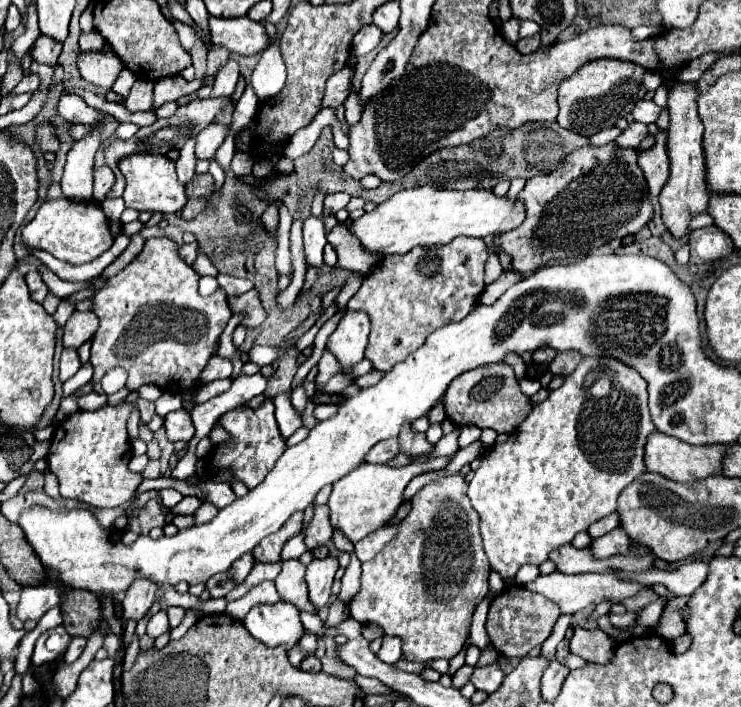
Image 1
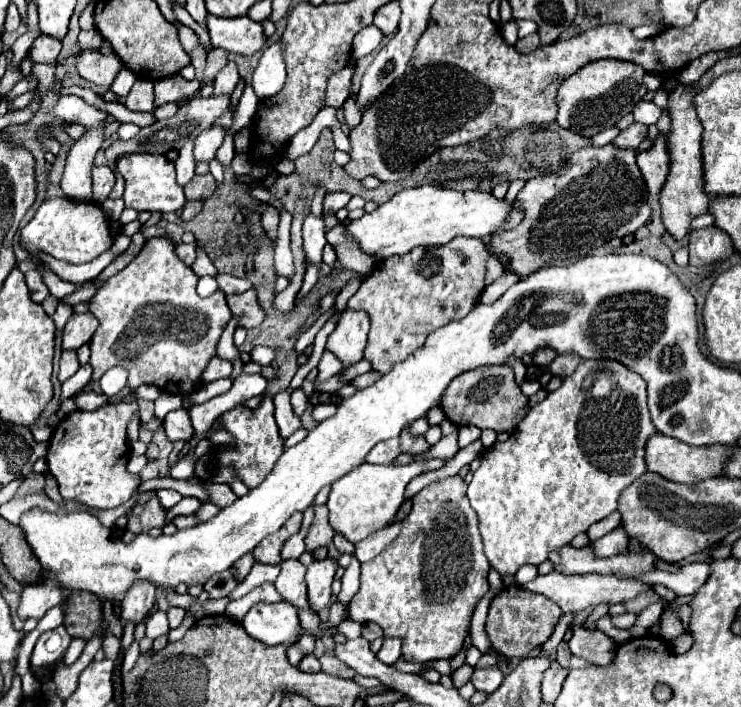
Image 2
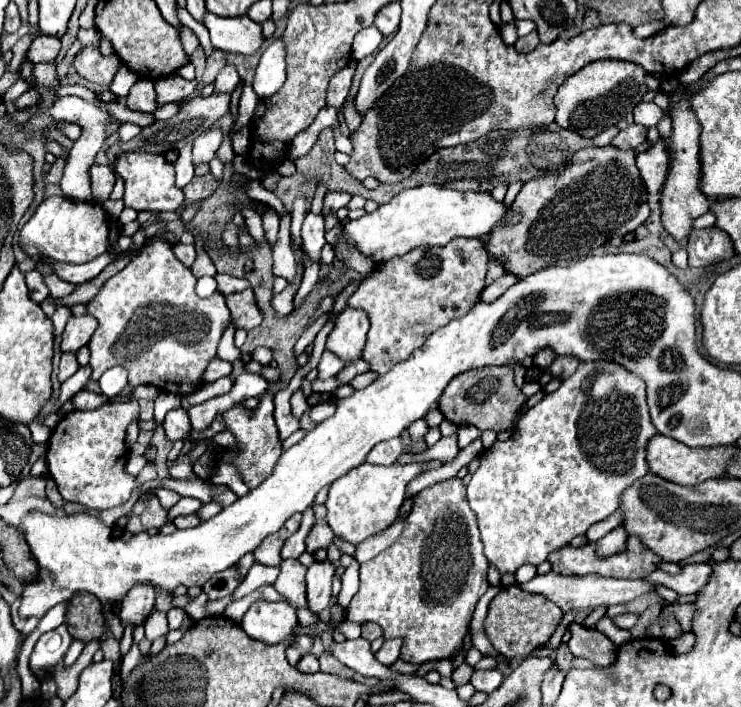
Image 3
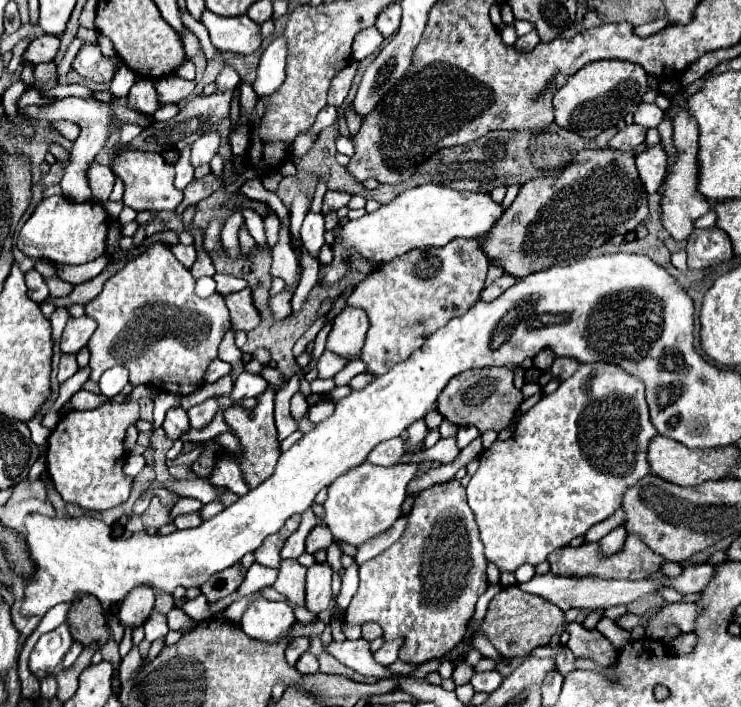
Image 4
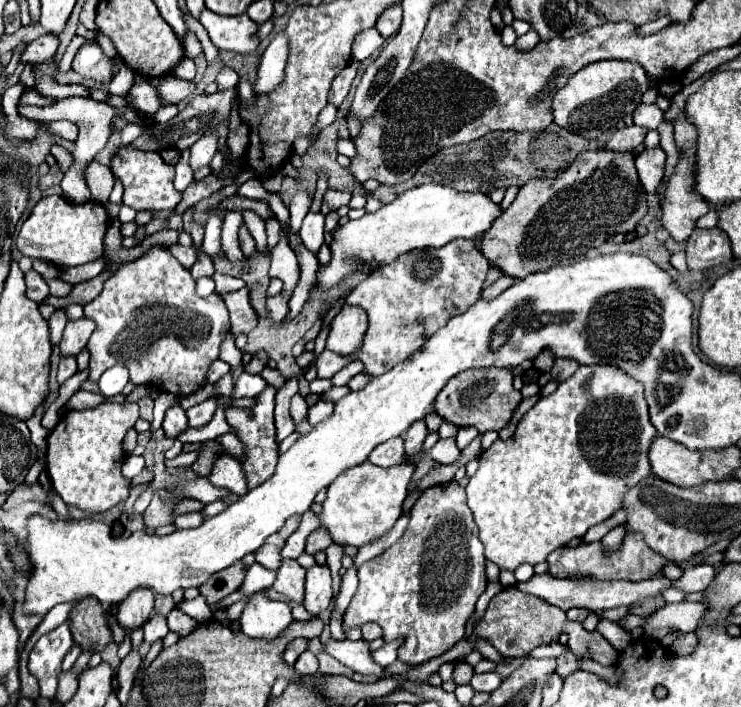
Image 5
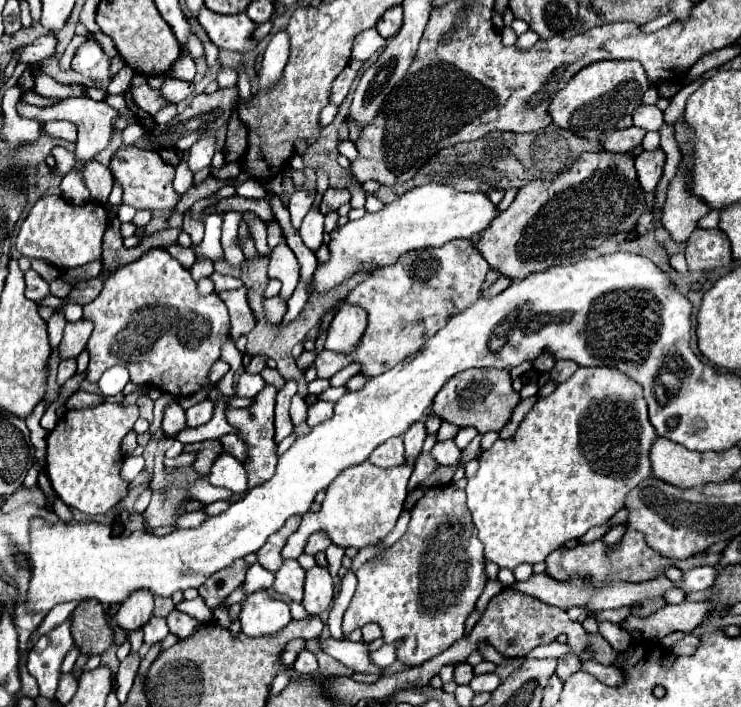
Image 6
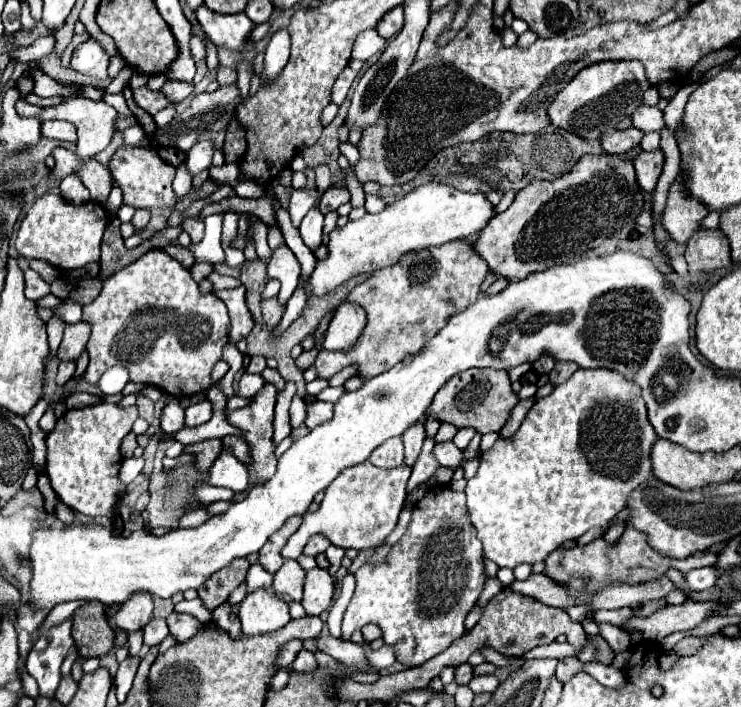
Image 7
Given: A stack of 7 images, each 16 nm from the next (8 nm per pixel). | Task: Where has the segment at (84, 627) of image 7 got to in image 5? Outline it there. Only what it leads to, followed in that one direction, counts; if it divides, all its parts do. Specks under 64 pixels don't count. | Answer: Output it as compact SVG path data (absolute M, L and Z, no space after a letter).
M86 596L76 602L68 616L68 622L72 638L76 644L82 646L82 650L94 648L94 652L100 652L112 640L104 608L92 596Z

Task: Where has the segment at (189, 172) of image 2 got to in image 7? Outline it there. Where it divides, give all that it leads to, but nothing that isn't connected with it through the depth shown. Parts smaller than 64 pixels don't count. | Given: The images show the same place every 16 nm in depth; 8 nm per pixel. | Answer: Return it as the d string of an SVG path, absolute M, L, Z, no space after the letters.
M186 160L176 168L176 178L174 178L174 190L180 196L180 200L184 198L184 194L190 190L192 186L192 174L188 174L190 170L186 168Z

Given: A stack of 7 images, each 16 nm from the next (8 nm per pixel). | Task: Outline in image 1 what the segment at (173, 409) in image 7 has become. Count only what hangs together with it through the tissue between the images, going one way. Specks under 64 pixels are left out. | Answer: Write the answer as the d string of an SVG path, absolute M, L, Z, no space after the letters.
M176 410L176 412L166 414L164 428L168 432L170 442L178 442L178 440L188 442L194 436L194 424L192 424L192 418L186 410Z

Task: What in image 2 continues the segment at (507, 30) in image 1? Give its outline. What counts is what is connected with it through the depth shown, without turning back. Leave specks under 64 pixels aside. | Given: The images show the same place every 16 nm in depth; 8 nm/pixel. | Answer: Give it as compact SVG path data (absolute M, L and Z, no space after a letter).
M512 18L510 22L504 22L500 30L502 30L502 38L508 44L516 44L516 40L518 40L518 20L516 18Z

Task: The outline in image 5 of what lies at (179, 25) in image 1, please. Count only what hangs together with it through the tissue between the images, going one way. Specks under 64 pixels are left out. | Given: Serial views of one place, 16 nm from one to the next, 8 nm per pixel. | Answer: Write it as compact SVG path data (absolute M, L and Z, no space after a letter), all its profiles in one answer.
M186 32L186 38L184 38L184 48L186 48L186 56L190 56L190 58L194 58L194 56L198 56L200 52L202 52L202 46L200 46L200 42L198 42L198 38L192 34L192 32Z

